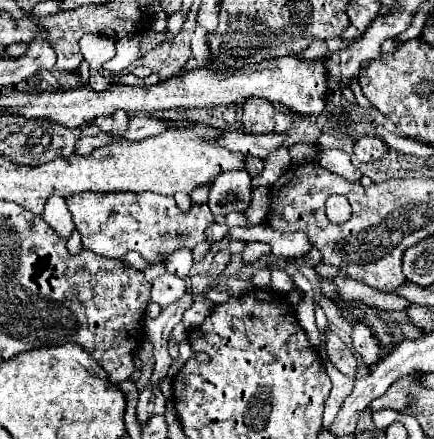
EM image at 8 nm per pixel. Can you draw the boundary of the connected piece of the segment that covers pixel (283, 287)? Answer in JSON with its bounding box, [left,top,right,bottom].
[273,269,293,295]

